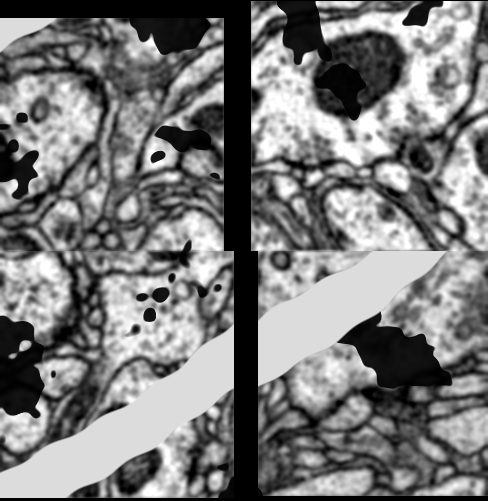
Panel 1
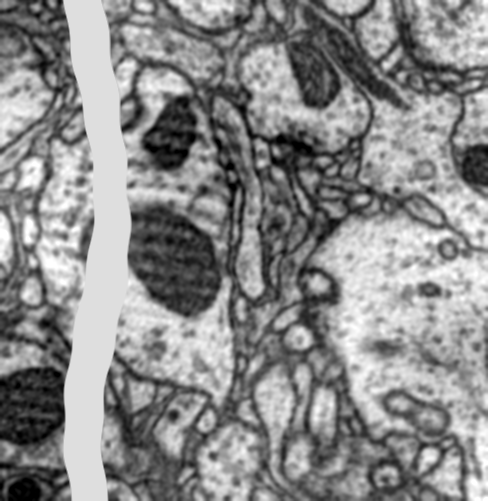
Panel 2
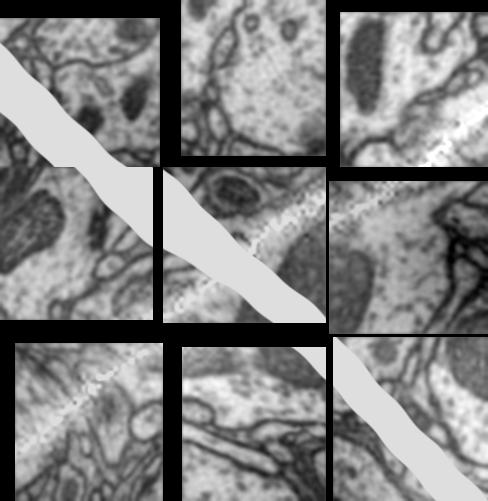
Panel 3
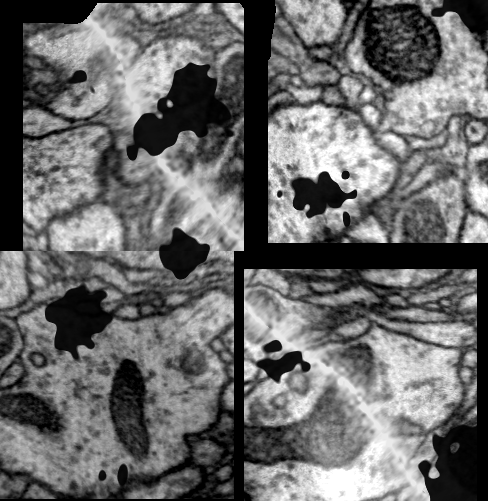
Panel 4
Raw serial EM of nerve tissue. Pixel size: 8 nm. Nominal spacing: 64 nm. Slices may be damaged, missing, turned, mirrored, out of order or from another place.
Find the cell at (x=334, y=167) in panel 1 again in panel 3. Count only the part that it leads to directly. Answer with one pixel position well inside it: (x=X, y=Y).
(x=320, y=432)

